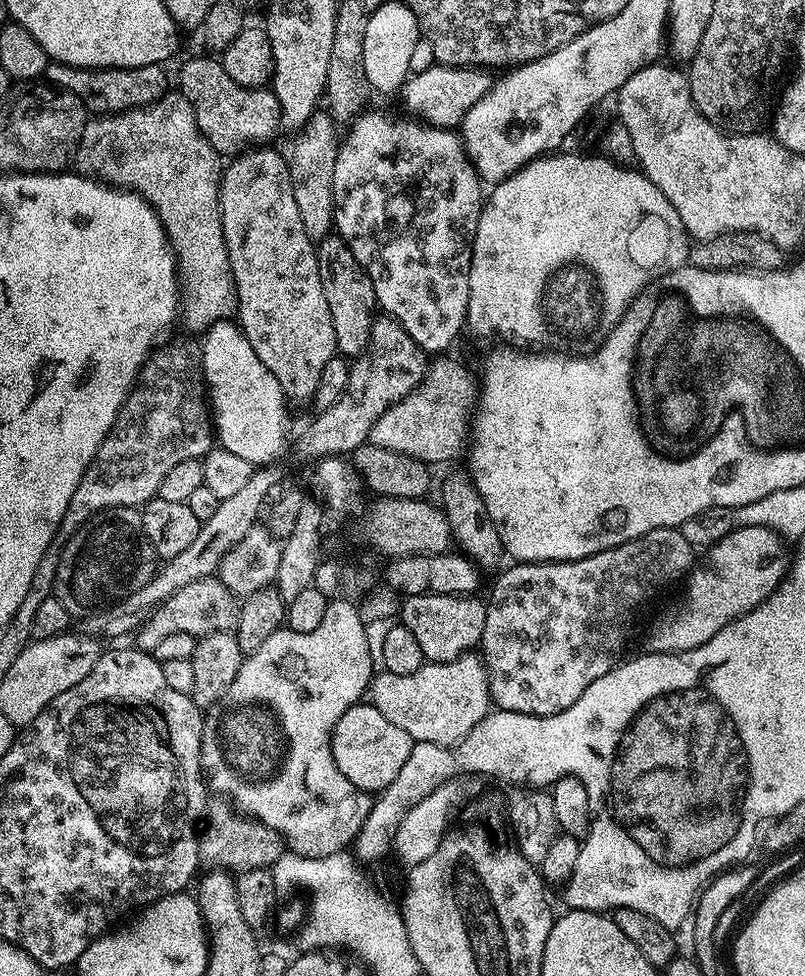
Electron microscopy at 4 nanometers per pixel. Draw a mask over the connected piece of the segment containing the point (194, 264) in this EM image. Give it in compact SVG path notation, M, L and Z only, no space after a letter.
M169 90L161 100L146 108L133 108L115 116L89 119L76 151L74 168L77 173L95 178L101 184L137 192L156 212L175 261L178 312L181 317L184 315L184 324L190 331L203 334L219 320L232 320L236 316L236 287L220 213L222 157L200 132L194 118L194 106L190 106L180 91Z

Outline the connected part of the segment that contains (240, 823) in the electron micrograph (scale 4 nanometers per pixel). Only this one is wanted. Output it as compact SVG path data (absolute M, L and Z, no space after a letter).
M212 798L207 801L206 815L199 833L200 859L209 869L224 869L233 874L246 870L271 868L286 850L284 839L260 820L241 814L227 799Z

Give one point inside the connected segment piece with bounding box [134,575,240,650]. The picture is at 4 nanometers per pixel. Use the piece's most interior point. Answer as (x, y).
(206, 606)

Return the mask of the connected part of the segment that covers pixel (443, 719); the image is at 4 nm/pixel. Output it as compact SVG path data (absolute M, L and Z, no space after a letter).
M479 655L460 656L448 664L426 662L414 674L377 671L370 685L370 702L414 742L456 744L490 711L488 671Z

